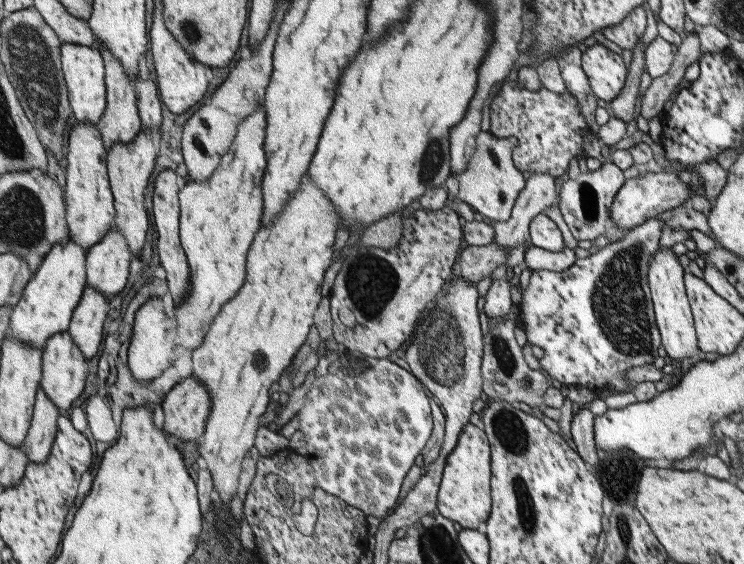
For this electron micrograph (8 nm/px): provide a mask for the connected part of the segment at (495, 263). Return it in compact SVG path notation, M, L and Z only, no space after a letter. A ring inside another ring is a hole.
M497 242L484 246L466 245L460 259L462 277L475 278L473 282L477 285L480 279L490 276L500 264L505 264L507 257L506 248Z

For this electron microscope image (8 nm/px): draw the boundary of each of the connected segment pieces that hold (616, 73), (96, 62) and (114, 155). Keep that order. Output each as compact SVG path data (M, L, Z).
M596 43L584 48L581 61L590 88L598 99L610 103L621 94L629 72L626 72L626 66L617 53L612 58L612 52L606 46Z
M65 43L63 45L63 58L64 78L69 84L70 99L73 101L76 121L98 125L109 108L109 70L105 55L94 46Z
M141 131L134 142L118 143L109 151L109 171L118 209L116 227L120 230L120 234L126 236L135 253L140 253L140 248L146 242L146 232L150 228L148 212L144 208L144 190L148 186L150 174L154 172L156 156L158 156L156 144L146 131Z

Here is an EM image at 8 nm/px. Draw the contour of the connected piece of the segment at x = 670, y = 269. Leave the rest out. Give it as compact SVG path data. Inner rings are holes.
M659 248L651 258L649 289L654 306L657 309L657 321L662 333L662 344L668 357L674 360L682 360L682 358L688 358L688 356L696 356L700 349L692 309L687 292L684 292L684 270L678 264L678 258L674 256L672 250Z

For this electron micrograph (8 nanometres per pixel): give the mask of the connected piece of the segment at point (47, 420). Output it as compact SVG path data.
M41 387L37 398L33 429L30 430L29 438L22 447L22 450L28 452L31 462L38 464L49 462L61 430L61 418L68 413L50 398L44 387Z

